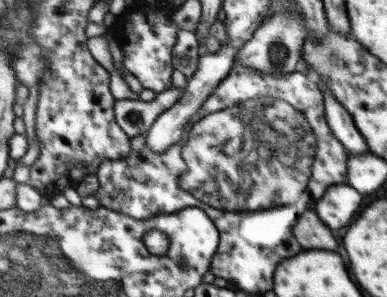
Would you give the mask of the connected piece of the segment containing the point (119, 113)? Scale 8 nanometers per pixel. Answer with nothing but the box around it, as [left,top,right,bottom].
[116,88,183,138]

